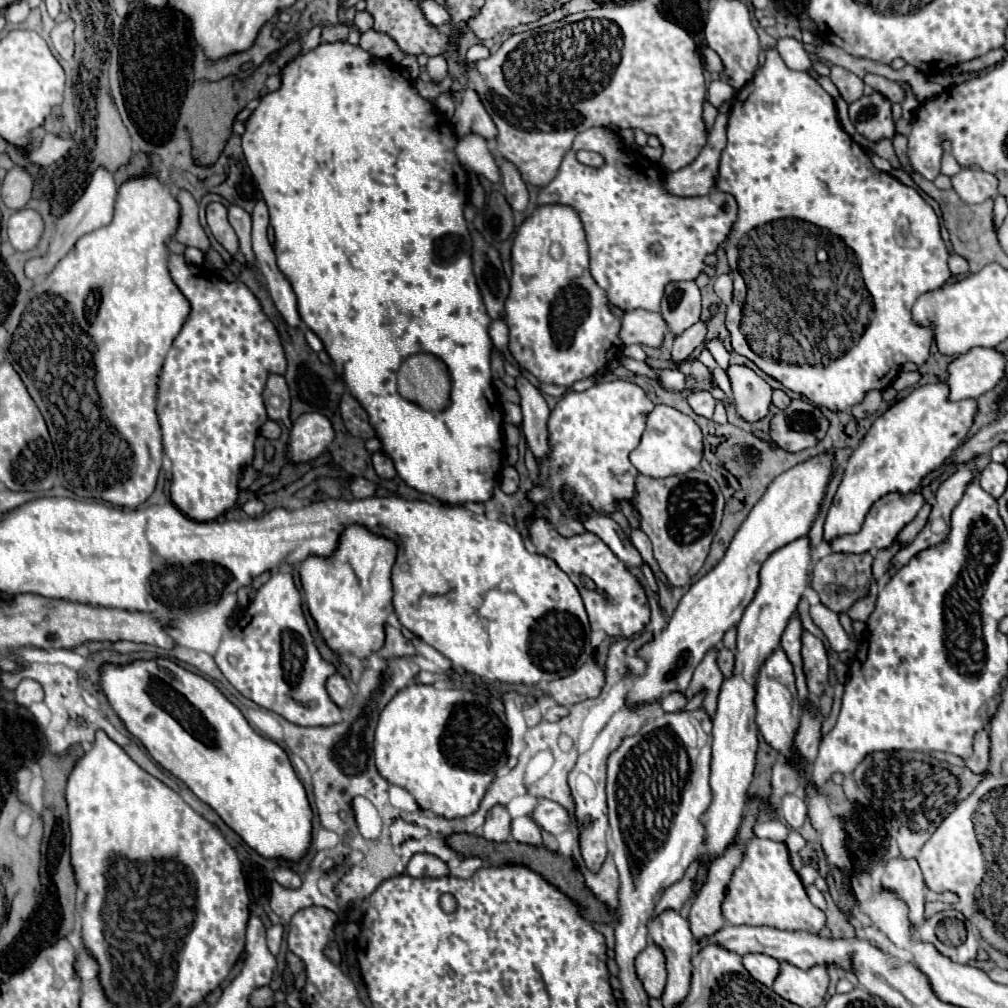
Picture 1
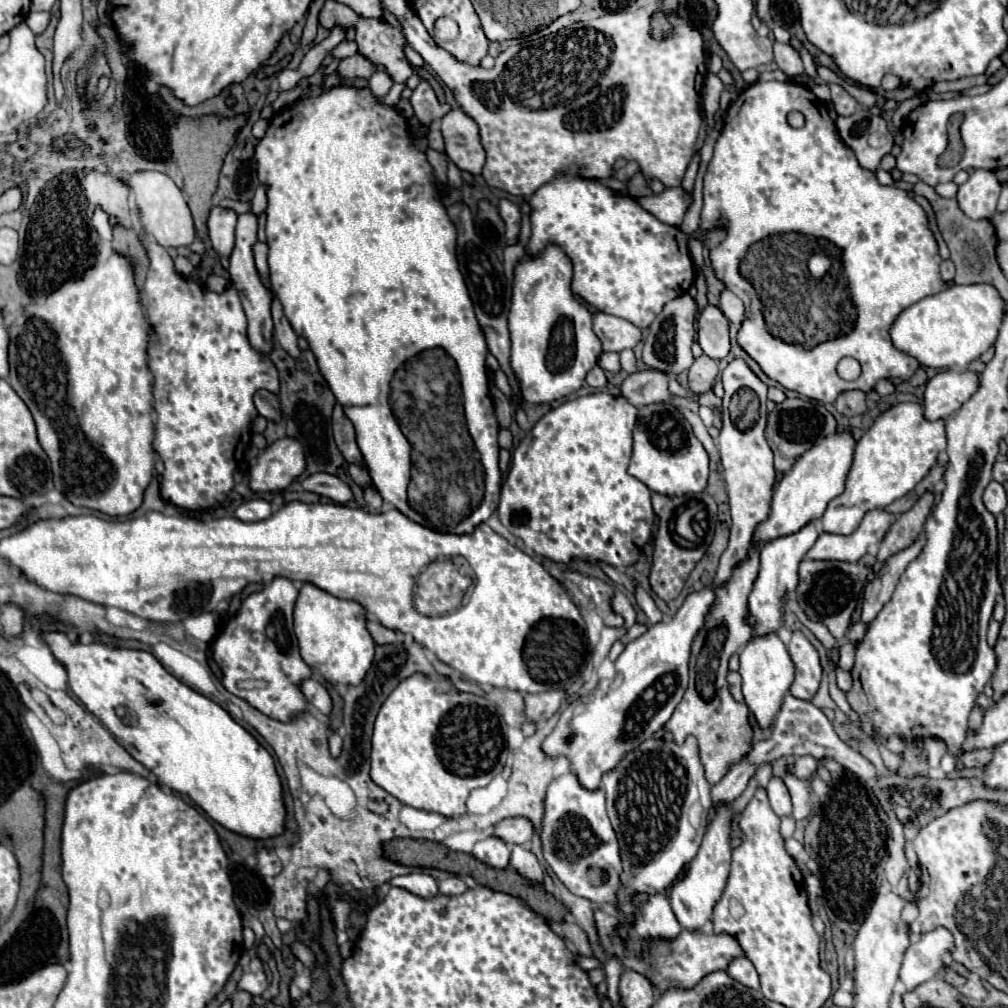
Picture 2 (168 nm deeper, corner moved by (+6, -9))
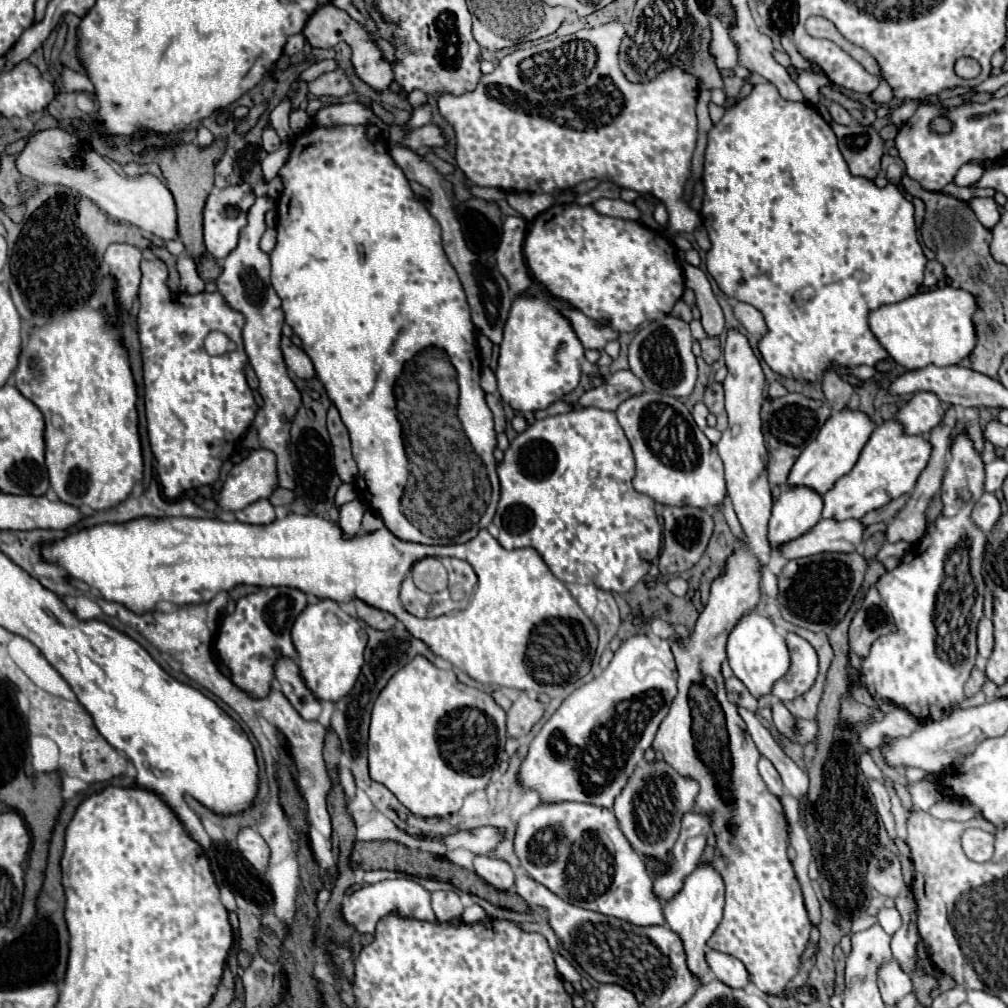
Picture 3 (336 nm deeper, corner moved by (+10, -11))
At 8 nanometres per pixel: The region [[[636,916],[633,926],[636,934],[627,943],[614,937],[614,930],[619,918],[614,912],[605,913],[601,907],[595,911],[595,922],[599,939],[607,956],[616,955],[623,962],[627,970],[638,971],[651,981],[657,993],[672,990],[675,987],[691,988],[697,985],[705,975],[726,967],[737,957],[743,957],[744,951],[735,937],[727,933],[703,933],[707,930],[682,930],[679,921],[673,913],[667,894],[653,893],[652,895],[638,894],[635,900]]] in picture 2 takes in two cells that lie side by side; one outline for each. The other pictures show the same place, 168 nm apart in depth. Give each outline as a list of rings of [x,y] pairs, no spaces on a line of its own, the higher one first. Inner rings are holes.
[[[638,894],[633,926],[640,939],[672,941],[682,931],[667,894]]]
[[[601,907],[595,911],[595,922],[606,955],[616,955],[616,958],[623,962],[623,966],[627,970],[638,971],[639,974],[645,975],[657,993],[672,990],[675,987],[691,988],[697,985],[705,975],[717,970],[726,970],[733,959],[744,956],[744,951],[735,937],[723,932],[714,933],[713,930],[703,933],[707,931],[705,929],[682,930],[672,941],[640,939],[639,936],[633,934],[627,943],[623,943],[622,940],[614,937],[614,930],[619,923],[619,918],[614,912],[607,915],[605,910],[607,909]]]

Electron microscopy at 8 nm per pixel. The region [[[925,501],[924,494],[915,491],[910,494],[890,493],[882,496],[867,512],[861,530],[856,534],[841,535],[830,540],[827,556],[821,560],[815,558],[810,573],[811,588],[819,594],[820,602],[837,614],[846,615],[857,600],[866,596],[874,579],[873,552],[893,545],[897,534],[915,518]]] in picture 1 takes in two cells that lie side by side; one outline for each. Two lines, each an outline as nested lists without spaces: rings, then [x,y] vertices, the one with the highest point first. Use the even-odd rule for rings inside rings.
[[[915,491],[910,492],[910,494],[890,493],[882,496],[880,500],[873,503],[873,506],[867,512],[861,530],[858,530],[856,534],[833,538],[833,540],[830,540],[828,550],[837,553],[864,554],[865,552],[875,552],[875,550],[881,550],[893,545],[897,534],[908,522],[915,518],[925,501],[924,494]]]
[[[827,551],[827,556],[821,560],[813,560],[810,573],[811,588],[819,594],[820,602],[829,610],[840,615],[846,615],[849,608],[869,592],[869,586],[874,579],[872,575],[873,552],[864,554],[837,553]]]

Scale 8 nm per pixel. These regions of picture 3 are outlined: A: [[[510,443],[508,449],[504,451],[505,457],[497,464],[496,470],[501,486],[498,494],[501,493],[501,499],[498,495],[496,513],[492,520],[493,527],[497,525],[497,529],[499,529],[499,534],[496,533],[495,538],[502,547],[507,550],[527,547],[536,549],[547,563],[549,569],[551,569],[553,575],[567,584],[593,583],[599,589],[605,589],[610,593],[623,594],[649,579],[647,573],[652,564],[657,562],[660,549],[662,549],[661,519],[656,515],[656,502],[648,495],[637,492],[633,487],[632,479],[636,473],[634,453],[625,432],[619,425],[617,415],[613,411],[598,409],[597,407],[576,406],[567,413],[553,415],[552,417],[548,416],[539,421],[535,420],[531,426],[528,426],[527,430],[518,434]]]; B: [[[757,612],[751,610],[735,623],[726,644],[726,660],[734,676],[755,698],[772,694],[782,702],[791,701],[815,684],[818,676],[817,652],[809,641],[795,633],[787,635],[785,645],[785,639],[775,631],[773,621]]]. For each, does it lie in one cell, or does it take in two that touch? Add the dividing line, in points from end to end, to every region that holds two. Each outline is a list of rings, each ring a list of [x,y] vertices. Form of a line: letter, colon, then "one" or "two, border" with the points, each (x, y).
A: one
B: two, border (787, 645), (790, 664), (770, 688), (771, 693)

